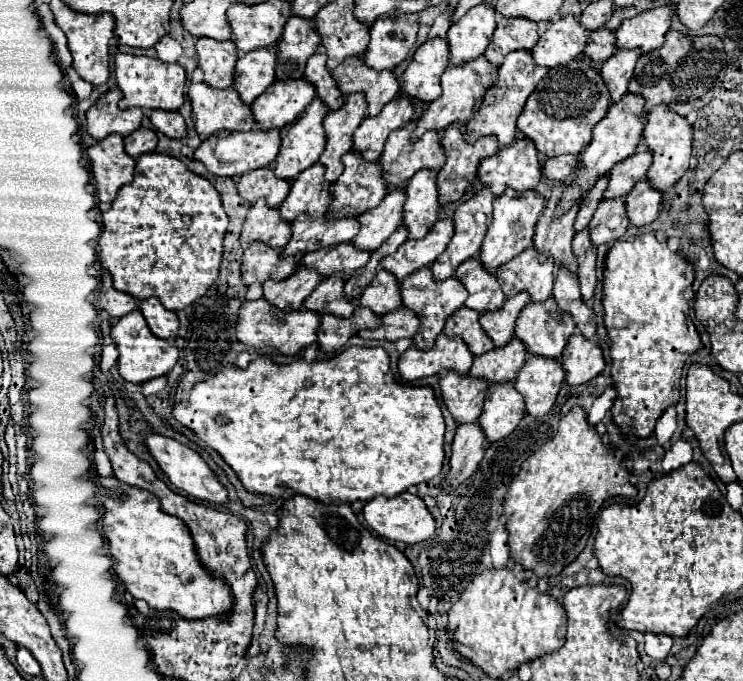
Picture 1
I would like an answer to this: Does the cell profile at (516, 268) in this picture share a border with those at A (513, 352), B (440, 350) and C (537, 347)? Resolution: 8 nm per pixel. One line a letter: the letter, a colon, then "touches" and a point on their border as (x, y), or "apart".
A: apart
B: apart
C: touches (540, 301)

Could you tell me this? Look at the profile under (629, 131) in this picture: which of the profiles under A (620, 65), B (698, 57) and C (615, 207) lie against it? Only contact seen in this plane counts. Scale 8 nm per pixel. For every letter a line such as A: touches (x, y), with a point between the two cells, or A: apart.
A: touches (620, 97)
B: touches (640, 96)
C: apart

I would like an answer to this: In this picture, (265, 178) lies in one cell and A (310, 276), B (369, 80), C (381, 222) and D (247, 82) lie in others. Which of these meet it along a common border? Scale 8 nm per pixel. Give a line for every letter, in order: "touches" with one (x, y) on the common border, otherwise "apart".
A: apart
B: apart
C: apart
D: apart

